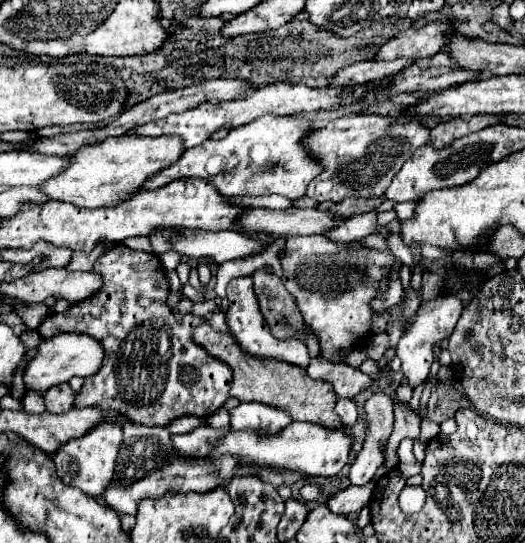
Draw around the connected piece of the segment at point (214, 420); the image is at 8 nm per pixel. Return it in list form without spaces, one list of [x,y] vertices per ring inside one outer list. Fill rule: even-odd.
[[[221,407],[218,411],[214,412],[206,419],[208,425],[214,429],[230,428],[230,415],[229,412]]]

